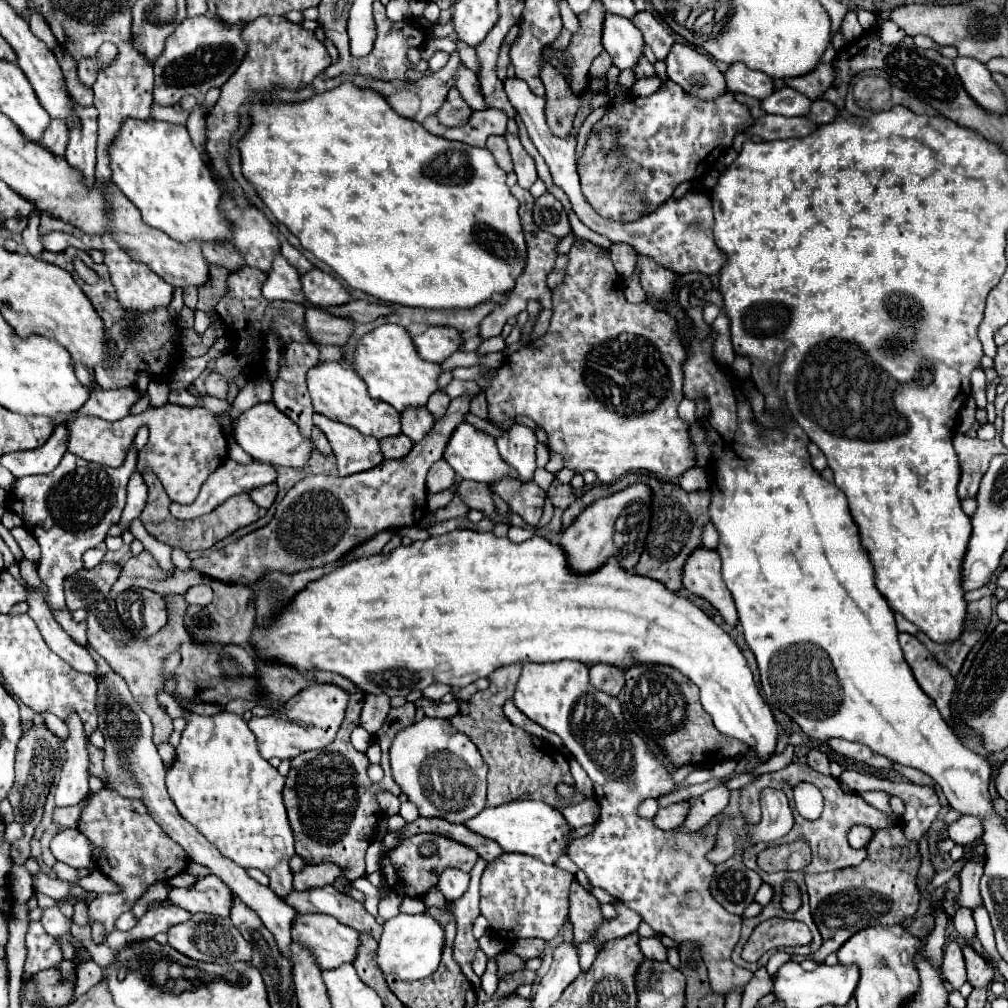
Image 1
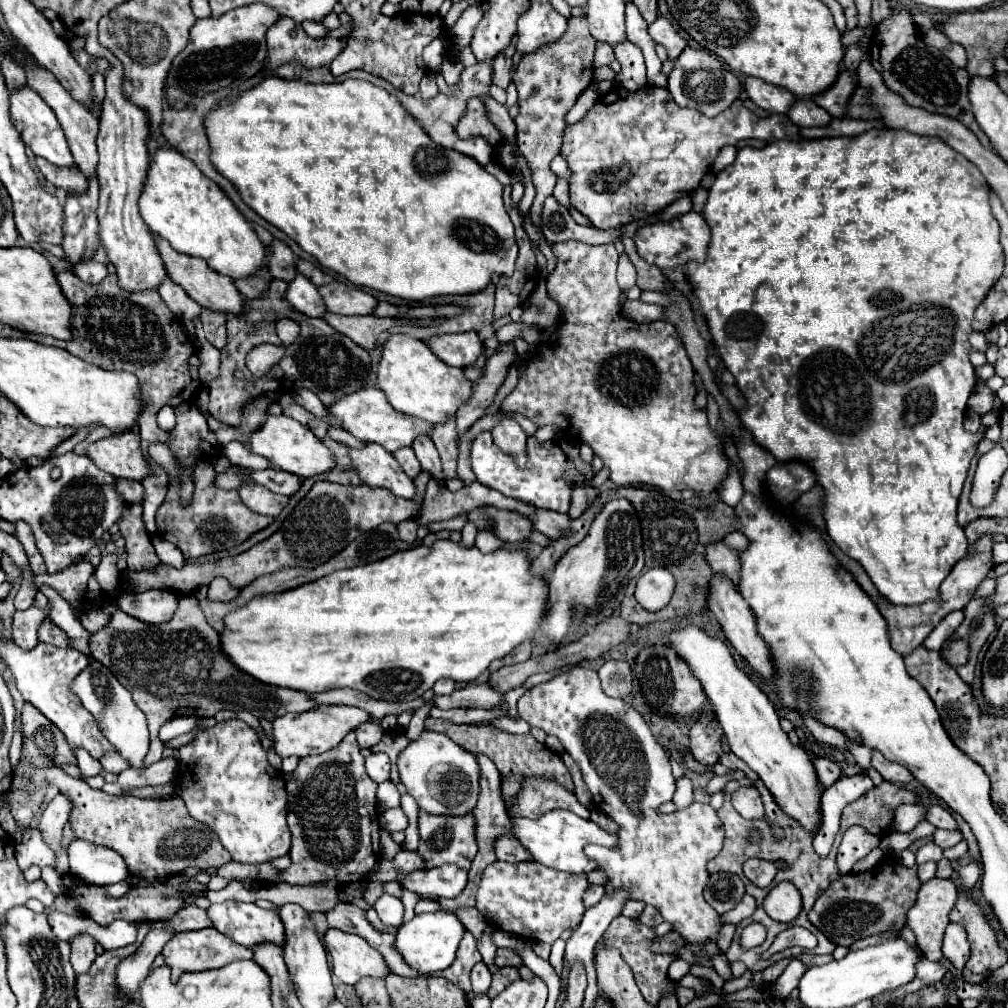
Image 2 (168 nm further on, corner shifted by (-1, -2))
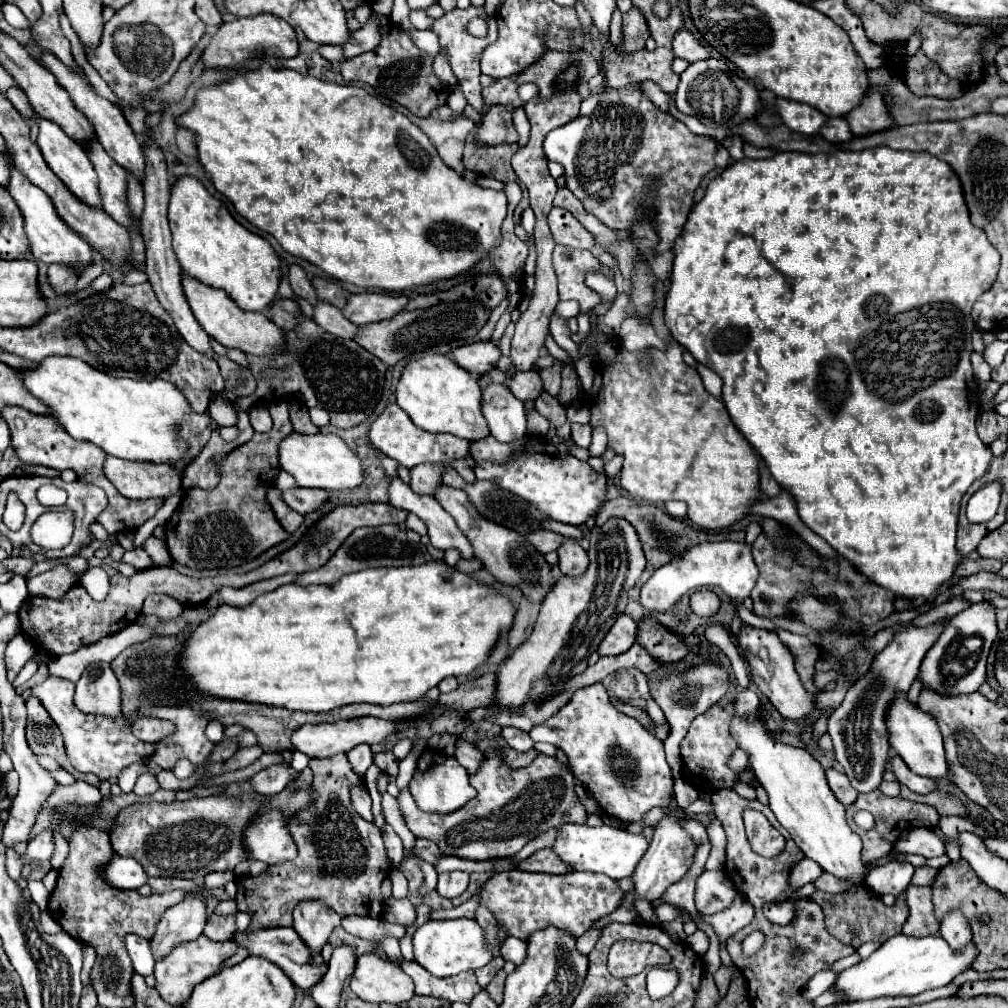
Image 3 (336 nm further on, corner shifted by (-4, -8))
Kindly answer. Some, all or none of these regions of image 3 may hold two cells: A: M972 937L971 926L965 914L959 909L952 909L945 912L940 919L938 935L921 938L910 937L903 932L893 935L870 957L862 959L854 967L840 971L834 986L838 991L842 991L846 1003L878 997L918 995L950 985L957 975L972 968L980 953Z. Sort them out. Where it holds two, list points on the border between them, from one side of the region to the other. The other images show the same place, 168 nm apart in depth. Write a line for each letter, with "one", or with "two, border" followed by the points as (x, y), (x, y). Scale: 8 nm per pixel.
A: two, border (939, 933), (954, 949), (960, 949), (971, 940)

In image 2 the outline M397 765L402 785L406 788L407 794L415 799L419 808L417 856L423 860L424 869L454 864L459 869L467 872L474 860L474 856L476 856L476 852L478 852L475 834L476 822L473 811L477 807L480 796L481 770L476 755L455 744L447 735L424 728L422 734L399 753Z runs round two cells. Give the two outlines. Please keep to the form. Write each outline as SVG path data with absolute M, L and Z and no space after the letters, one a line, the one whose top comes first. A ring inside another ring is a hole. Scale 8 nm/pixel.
M424 728L422 734L399 753L397 765L400 781L407 794L415 799L419 810L435 816L463 817L473 814L480 796L480 764L475 754L455 744L447 735Z
M419 810L419 845L417 856L423 860L424 869L433 869L445 864L454 864L463 871L470 869L478 852L473 814L463 817L435 816Z

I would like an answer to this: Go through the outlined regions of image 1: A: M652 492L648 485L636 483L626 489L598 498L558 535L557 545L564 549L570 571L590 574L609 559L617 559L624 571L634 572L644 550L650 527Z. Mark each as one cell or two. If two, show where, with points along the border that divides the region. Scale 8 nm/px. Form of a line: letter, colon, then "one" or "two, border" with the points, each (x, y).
A: one

